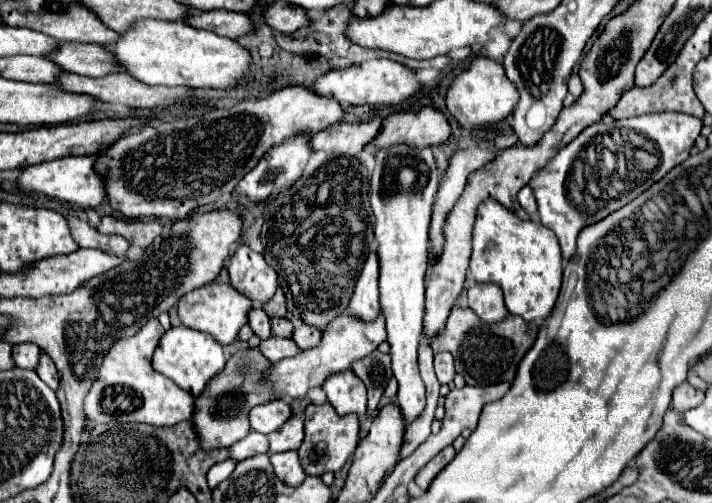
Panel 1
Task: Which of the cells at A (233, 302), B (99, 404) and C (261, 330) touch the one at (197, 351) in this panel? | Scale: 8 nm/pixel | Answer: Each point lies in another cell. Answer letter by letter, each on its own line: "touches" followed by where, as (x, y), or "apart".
A: touches (203, 332)
B: touches (164, 374)
C: apart

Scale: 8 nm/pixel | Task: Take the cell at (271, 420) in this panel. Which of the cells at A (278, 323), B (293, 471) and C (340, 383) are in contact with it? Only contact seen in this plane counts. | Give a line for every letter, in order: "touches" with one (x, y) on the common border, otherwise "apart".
A: apart
B: apart
C: apart

